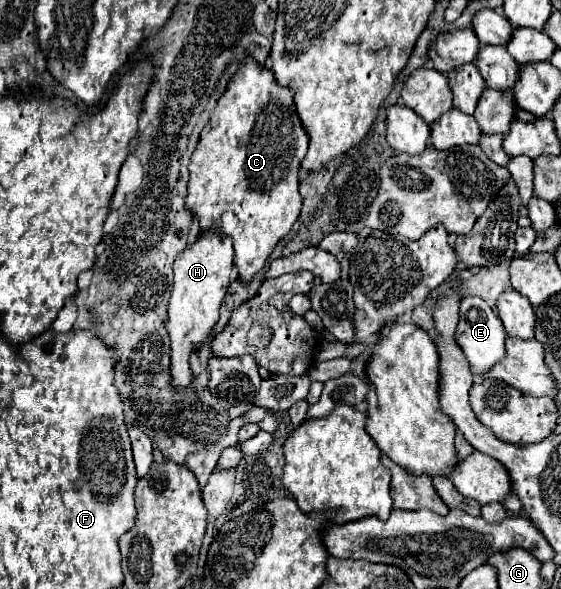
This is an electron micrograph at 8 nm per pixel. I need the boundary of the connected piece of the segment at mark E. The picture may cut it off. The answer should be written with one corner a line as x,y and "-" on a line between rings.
464,297
462,299
460,321
458,321
454,337
456,337
458,347
464,351
474,377
484,377
488,373
488,369
492,369
492,365
496,365
496,361
504,359
504,353
506,353
504,345
506,345
508,335
504,333
504,325
502,325
500,317
480,297

